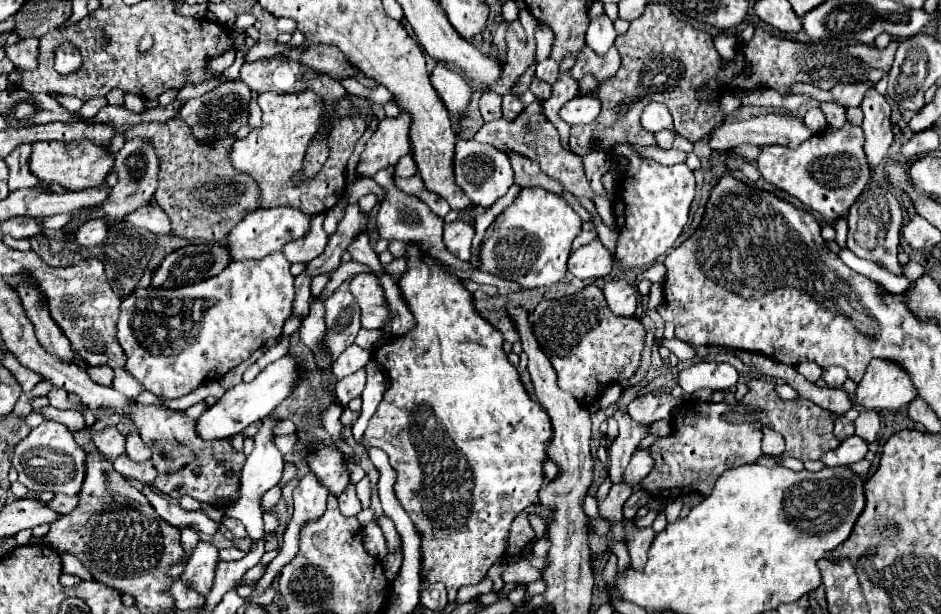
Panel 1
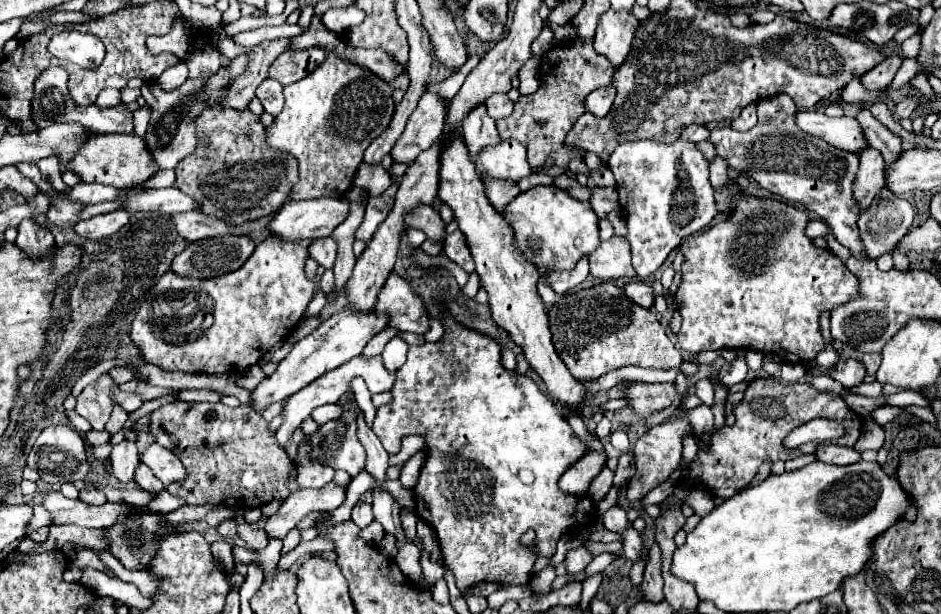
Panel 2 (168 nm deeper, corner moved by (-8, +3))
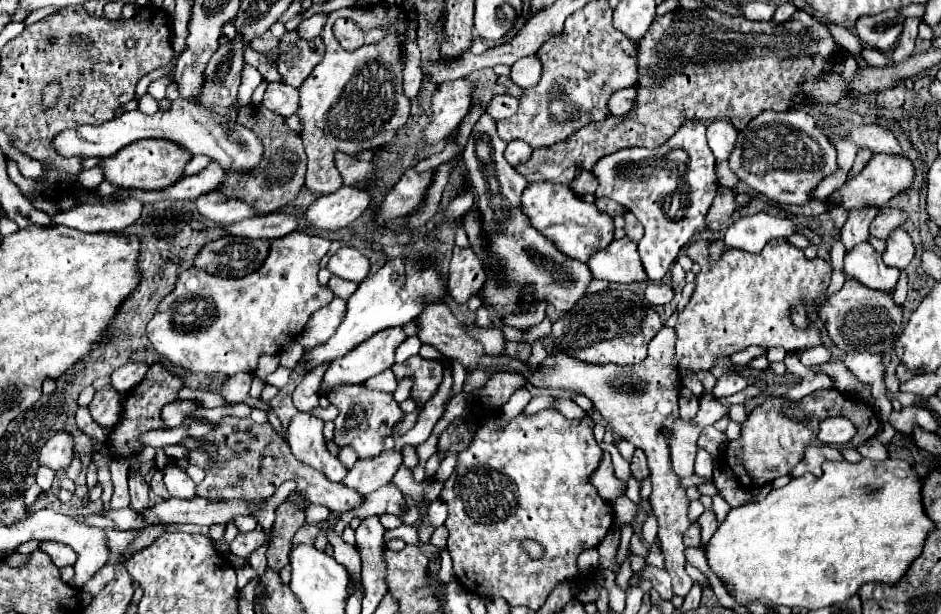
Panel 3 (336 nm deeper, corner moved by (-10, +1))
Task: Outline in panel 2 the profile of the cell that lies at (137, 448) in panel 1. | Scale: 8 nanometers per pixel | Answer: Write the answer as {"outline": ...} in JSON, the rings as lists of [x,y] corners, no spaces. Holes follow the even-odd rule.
{"outline":[[[156,442],[146,448],[146,452],[142,456],[142,462],[146,466],[150,466],[150,470],[154,472],[154,476],[164,486],[174,484],[174,482],[182,482],[186,478],[186,468],[180,462],[180,458],[174,452],[166,450],[164,446],[156,444]]]}

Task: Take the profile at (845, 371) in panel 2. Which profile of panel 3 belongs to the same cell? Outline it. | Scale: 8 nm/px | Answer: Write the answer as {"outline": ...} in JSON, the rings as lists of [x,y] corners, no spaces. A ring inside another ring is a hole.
{"outline":[[[848,352],[842,362],[862,384],[872,386],[872,394],[876,398],[875,406],[878,409],[879,418],[882,422],[886,422],[890,412],[892,412],[892,404],[886,396],[888,390],[882,382],[882,376],[884,376],[882,356],[870,354],[870,352]]]}

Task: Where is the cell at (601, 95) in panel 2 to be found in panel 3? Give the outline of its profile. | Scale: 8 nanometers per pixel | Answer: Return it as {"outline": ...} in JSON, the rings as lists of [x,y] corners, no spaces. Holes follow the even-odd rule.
{"outline":[[[624,88],[624,90],[618,90],[616,94],[612,94],[612,98],[608,100],[608,110],[612,116],[622,116],[626,114],[632,104],[636,100],[636,88]]]}

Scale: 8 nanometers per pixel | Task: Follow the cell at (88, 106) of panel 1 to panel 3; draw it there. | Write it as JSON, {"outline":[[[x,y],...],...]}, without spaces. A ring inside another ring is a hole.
{"outline":[[[160,78],[160,80],[154,80],[150,86],[148,86],[148,94],[156,100],[162,100],[166,96],[166,86],[170,84],[168,78]]]}

